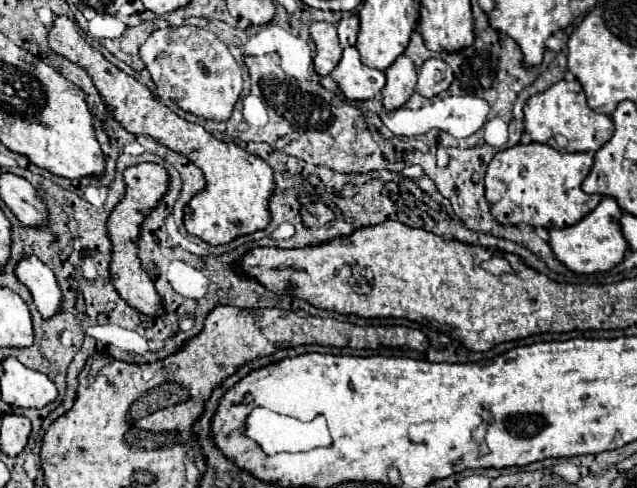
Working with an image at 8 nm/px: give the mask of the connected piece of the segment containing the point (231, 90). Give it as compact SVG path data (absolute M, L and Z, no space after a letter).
M196 26L154 30L140 46L140 58L156 84L158 96L170 98L184 112L202 118L230 118L234 104L238 102L242 92L242 72L228 46L218 40L210 30Z

